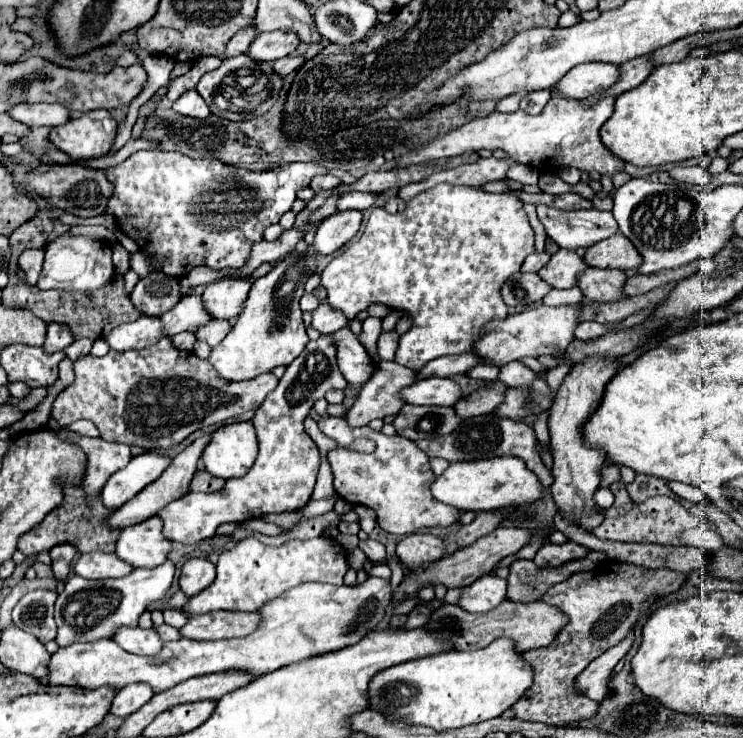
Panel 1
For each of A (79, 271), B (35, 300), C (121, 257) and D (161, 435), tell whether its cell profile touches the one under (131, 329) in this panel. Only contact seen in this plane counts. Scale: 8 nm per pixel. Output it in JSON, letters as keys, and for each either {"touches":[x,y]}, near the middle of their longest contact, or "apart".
{"A":"apart","B":{"touches":[122,324]},"C":"apart","D":{"touches":[137,348]}}

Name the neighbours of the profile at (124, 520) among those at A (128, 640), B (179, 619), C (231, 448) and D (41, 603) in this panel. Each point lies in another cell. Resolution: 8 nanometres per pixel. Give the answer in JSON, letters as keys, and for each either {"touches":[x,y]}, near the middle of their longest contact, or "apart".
{"A":"apart","B":"apart","C":{"touches":[205,445]},"D":"apart"}

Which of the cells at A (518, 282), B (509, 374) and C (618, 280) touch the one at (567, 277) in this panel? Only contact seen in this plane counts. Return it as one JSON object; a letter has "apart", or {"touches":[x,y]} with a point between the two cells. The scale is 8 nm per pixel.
{"A":{"touches":[544,280]},"B":"apart","C":{"touches":[578,274]}}

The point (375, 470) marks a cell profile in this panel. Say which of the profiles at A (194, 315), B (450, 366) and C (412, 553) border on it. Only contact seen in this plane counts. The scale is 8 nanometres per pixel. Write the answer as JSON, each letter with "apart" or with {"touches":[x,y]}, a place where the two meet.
{"A":"apart","B":"apart","C":{"touches":[411,533]}}

